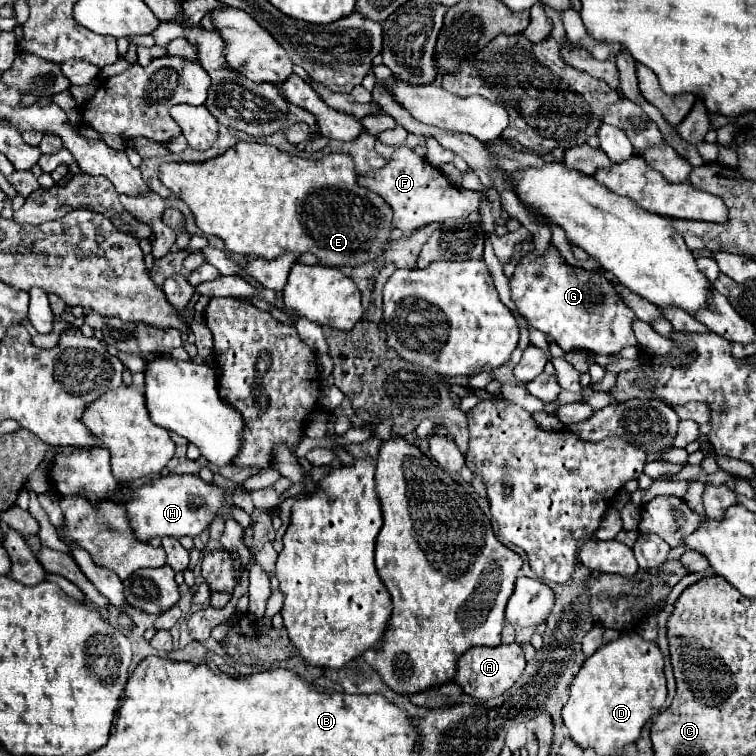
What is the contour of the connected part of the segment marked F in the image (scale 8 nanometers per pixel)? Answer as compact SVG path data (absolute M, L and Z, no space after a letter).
M407 147L395 149L391 161L373 173L365 173L359 177L359 183L367 187L369 191L381 195L391 207L393 207L393 227L401 229L403 233L409 233L425 223L431 221L447 221L457 217L469 217L473 211L477 211L479 195L473 191L461 191L453 187L439 169L425 157L419 157L415 151Z

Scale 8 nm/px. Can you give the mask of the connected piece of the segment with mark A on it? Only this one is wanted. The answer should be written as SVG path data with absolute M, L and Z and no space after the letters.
M517 643L497 647L473 647L459 657L455 683L459 683L467 695L485 701L503 695L521 677L523 669L525 669L525 657L523 649Z

